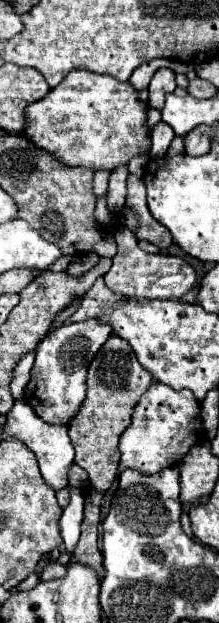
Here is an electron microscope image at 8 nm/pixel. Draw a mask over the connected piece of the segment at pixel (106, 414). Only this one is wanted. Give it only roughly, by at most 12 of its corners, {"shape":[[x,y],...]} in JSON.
{"shape":[[112,334],[88,368],[68,424],[74,462],[106,492],[118,438],[152,384]]}

